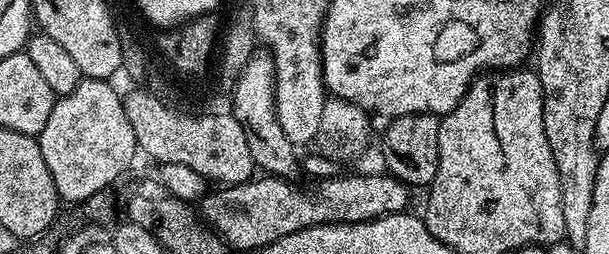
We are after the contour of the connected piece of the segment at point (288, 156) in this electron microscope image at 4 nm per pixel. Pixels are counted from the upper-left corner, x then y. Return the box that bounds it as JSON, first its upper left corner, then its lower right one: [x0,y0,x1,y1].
[230,53,301,179]

